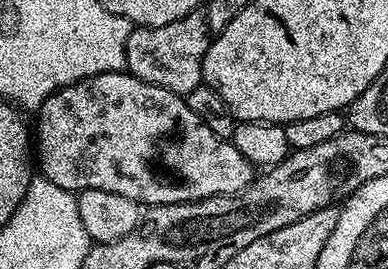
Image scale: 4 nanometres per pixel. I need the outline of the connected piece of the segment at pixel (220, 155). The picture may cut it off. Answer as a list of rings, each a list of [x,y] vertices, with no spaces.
[[[103,72],[97,76],[87,76],[84,80],[74,82],[70,86],[61,88],[59,92],[50,94],[50,98],[44,100],[44,104],[38,109],[36,128],[34,124],[34,156],[40,159],[39,171],[54,186],[62,186],[67,192],[82,193],[86,190],[110,190],[110,194],[122,194],[126,198],[135,200],[141,206],[155,206],[157,204],[185,204],[195,200],[205,200],[215,196],[233,196],[252,185],[254,179],[254,165],[232,145],[231,140],[218,138],[194,110],[190,110],[187,99],[176,95],[175,92],[166,90],[162,86],[154,86],[150,82],[142,82],[131,72]]]

